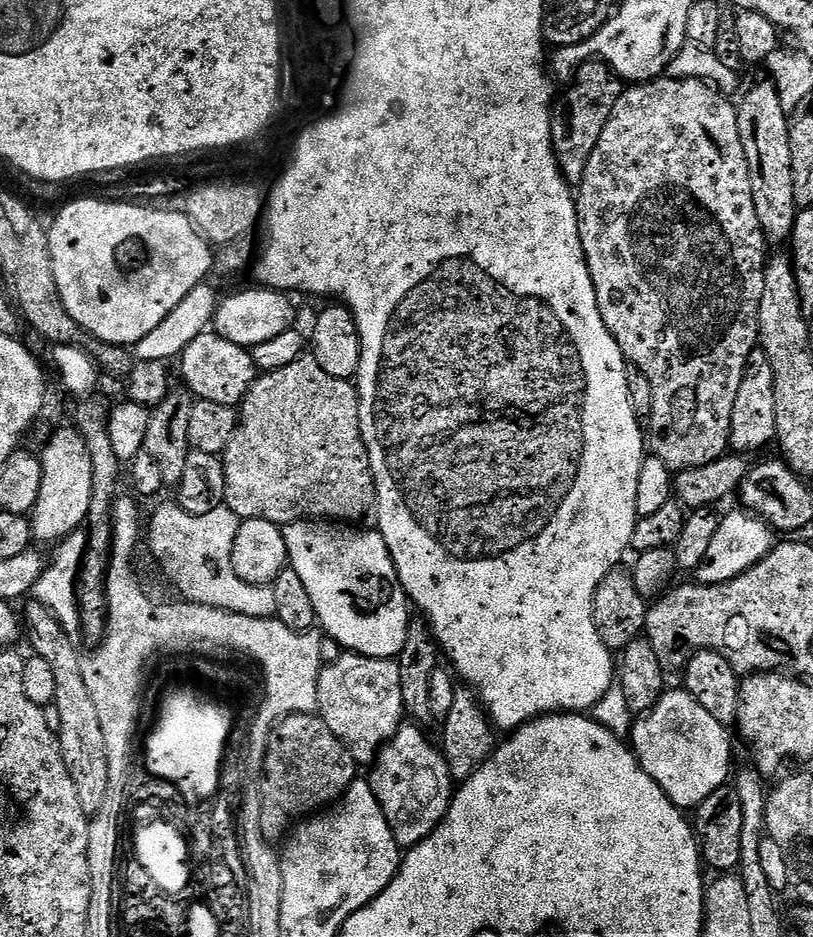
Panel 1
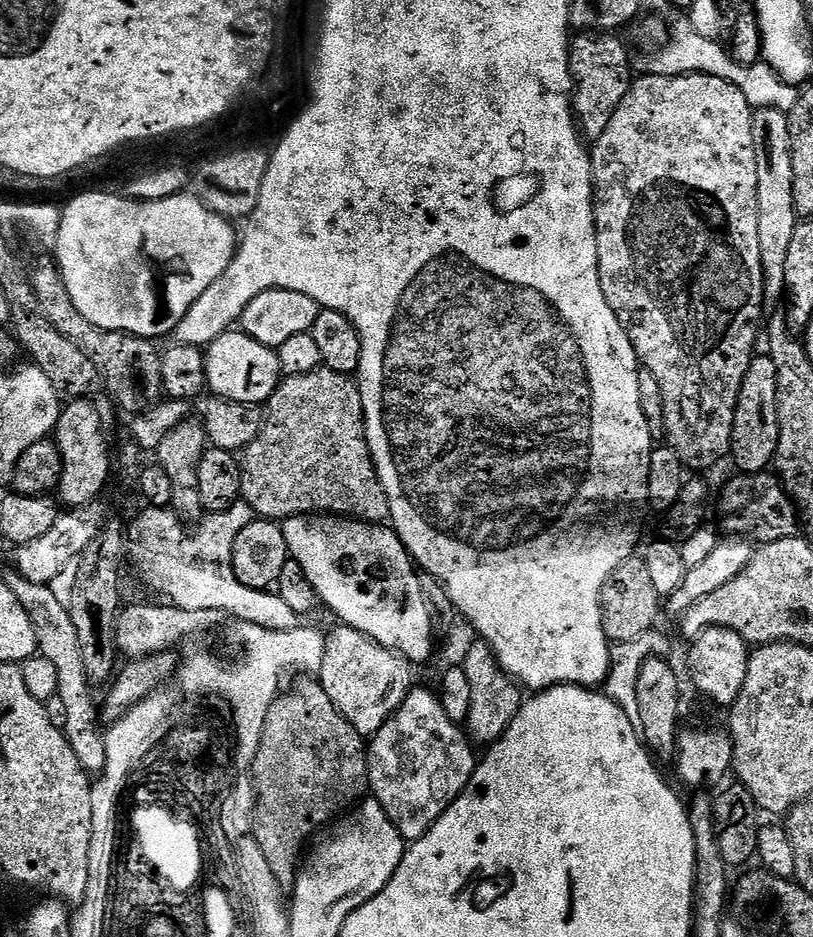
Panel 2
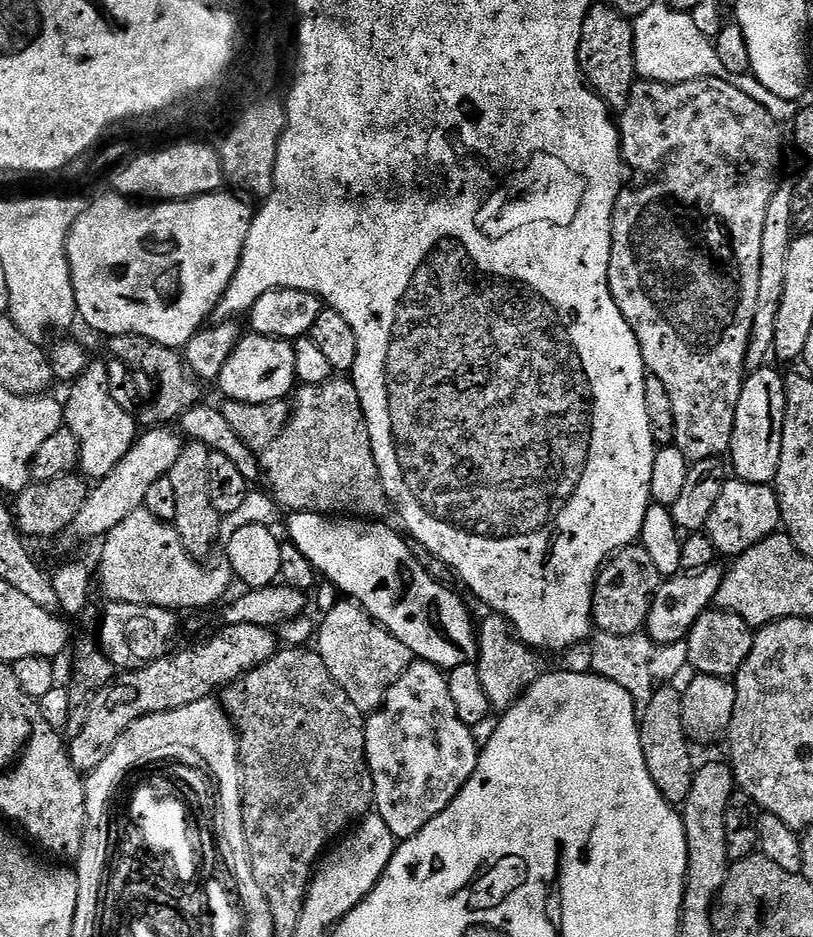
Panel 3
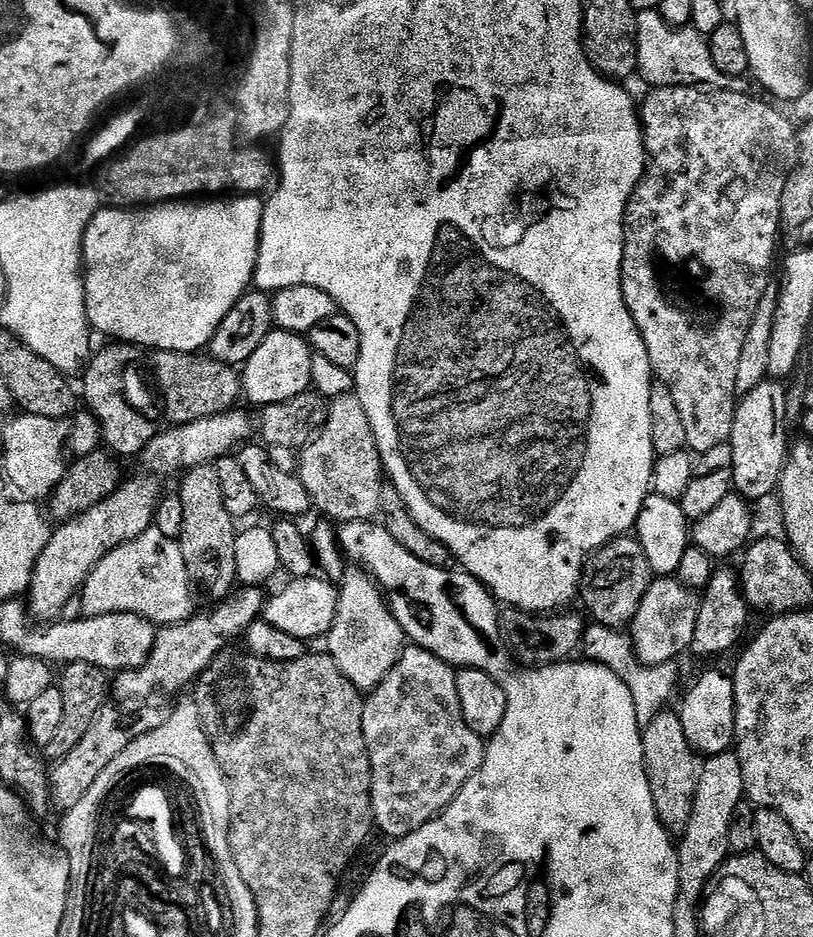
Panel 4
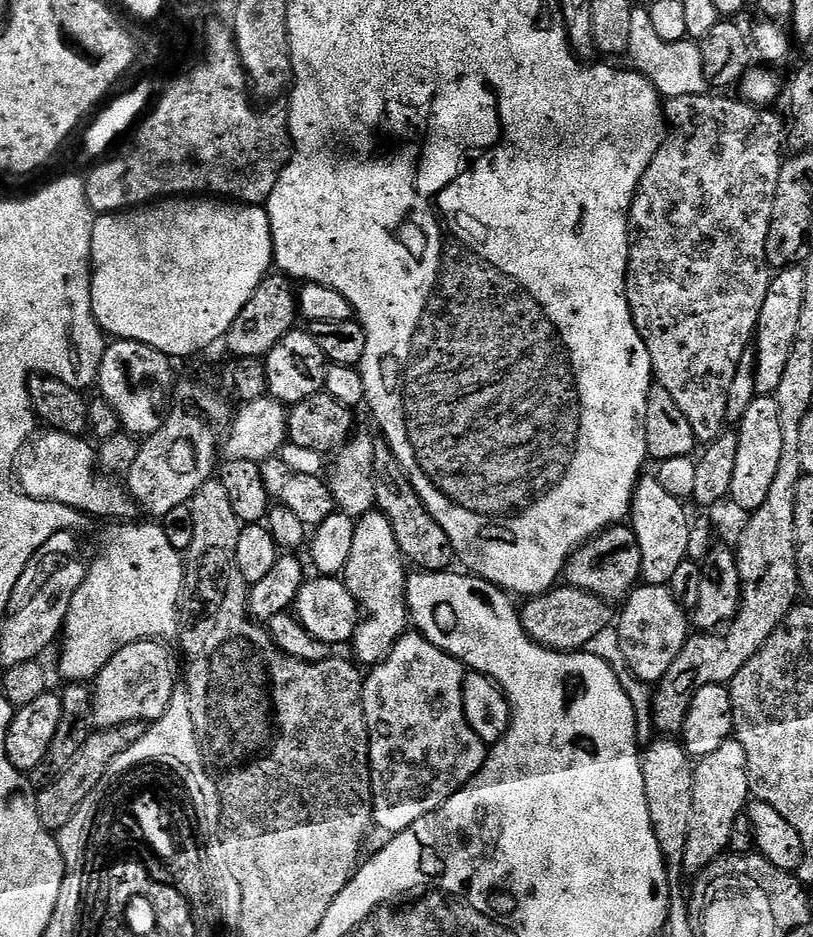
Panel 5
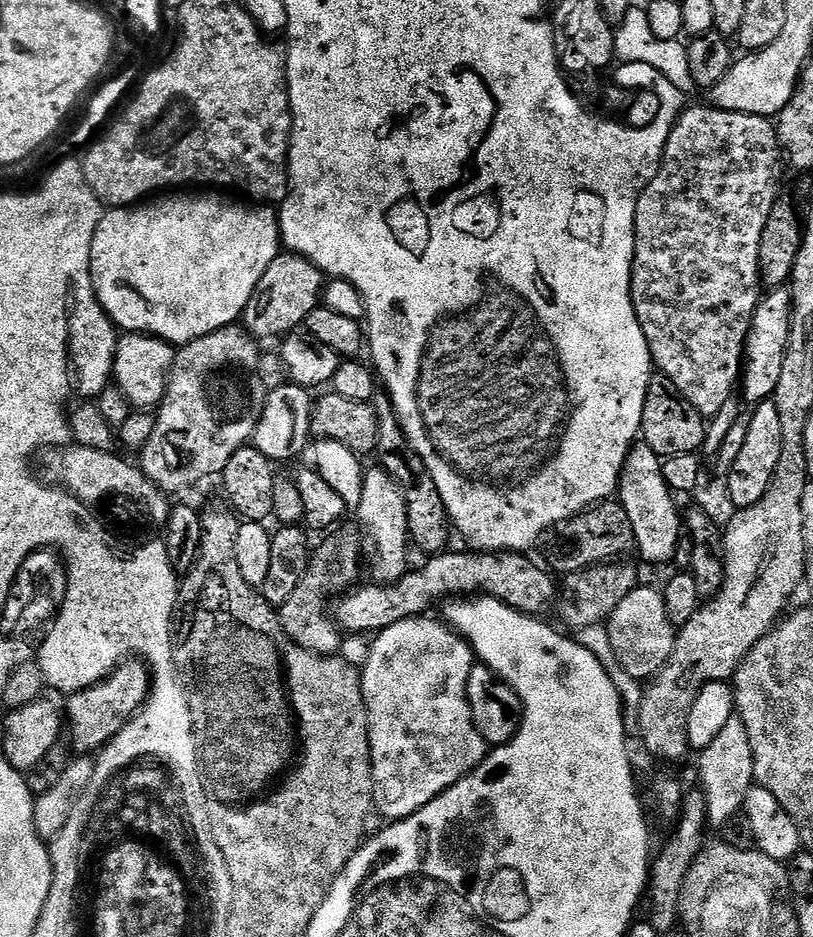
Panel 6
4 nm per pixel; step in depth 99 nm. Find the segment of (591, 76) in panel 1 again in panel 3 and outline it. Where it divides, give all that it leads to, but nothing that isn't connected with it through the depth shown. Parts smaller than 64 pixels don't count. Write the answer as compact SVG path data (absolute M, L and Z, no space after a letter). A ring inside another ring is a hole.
M607 2L593 3L584 16L580 31L580 70L588 87L608 105L609 109L623 110L632 93L632 85L638 80L634 62L632 20L611 8Z

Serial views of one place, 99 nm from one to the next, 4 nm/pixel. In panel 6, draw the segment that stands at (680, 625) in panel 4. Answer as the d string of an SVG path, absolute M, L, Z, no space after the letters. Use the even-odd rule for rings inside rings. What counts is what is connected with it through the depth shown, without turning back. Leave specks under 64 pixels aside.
M637 586L633 592L626 594L618 610L614 610L614 614L606 621L608 648L616 655L615 663L637 682L651 680L659 674L662 666L666 666L670 654L674 654L677 631L666 614L663 591L656 589L655 592L644 586Z

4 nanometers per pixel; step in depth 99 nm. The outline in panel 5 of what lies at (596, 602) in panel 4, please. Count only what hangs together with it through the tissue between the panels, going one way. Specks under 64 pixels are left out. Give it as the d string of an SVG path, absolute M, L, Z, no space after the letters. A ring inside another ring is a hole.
M613 526L599 532L591 540L585 540L568 557L562 576L573 588L585 588L587 592L595 592L597 596L603 596L609 602L620 602L637 587L641 579L641 566L642 550L631 527Z

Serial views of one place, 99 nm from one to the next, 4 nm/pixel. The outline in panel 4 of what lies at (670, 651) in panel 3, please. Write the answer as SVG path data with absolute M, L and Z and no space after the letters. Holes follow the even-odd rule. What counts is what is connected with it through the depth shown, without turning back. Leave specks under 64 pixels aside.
M592 622L584 629L584 642L582 652L585 652L587 659L594 664L606 666L622 682L626 682L626 690L630 690L630 698L634 698L634 714L638 714L638 722L641 729L650 726L660 714L665 712L672 700L672 691L676 688L676 683L680 680L680 664L675 660L662 662L658 666L644 664L636 656L636 651L632 645L632 637L627 631L602 626Z

